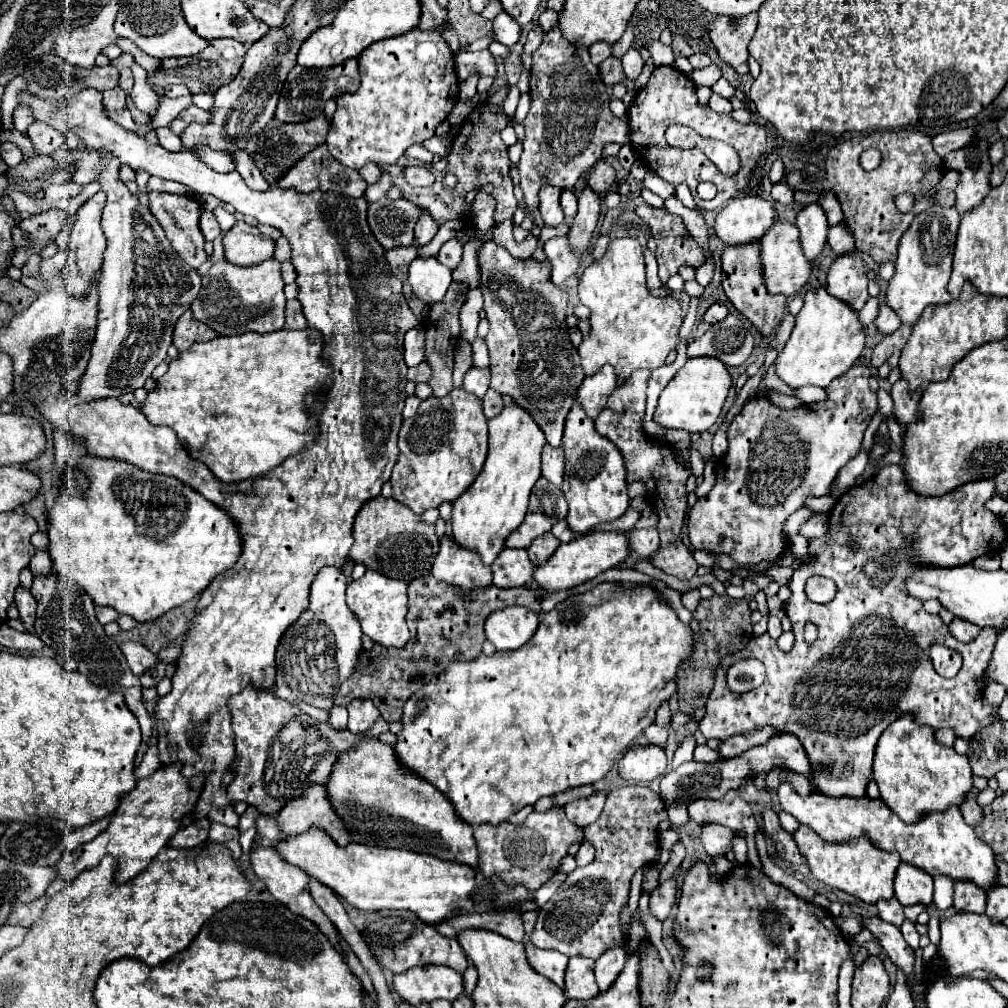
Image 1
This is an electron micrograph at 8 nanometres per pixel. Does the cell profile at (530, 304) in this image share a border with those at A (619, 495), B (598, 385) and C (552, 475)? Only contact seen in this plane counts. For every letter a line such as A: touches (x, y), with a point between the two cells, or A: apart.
A: touches (565, 421)
B: touches (578, 389)
C: touches (553, 445)

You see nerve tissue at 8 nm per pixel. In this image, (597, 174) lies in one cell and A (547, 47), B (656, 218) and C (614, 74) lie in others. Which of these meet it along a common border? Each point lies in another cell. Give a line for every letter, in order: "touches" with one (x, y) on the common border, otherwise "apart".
A: touches (593, 167)
B: apart
C: apart

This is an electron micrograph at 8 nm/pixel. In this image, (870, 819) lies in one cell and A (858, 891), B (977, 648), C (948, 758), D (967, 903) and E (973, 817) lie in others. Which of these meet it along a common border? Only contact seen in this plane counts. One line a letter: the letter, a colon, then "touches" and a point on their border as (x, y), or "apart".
A: touches (852, 840)
B: touches (837, 796)
C: touches (917, 821)
D: touches (972, 883)
E: touches (964, 819)

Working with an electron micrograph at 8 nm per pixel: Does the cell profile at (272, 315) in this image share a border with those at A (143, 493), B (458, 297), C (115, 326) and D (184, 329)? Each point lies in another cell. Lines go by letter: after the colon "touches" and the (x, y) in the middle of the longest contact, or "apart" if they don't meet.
A: apart
B: apart
C: touches (198, 294)
D: touches (203, 321)

